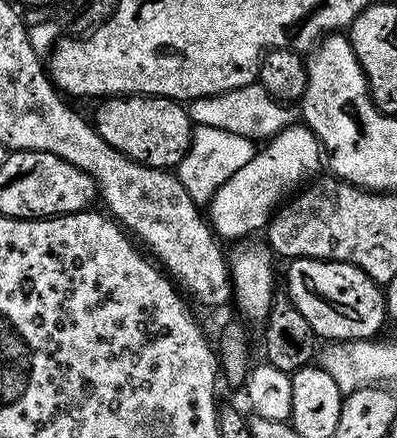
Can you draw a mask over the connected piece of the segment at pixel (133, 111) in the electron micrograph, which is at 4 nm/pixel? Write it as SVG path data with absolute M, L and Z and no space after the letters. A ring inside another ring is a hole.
M116 96L102 103L103 107L93 117L93 125L107 143L117 152L121 152L142 166L151 166L154 170L174 171L182 164L190 150L193 123L186 105L171 98L148 98L146 96Z

